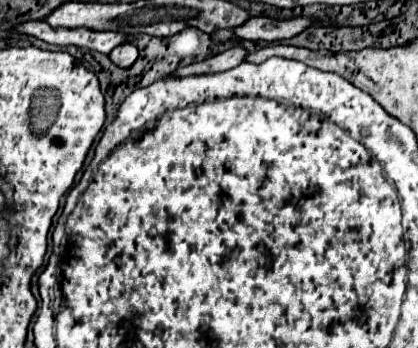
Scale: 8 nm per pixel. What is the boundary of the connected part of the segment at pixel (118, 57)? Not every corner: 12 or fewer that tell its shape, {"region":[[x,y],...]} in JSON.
{"region":[[132,43],[112,49],[112,63],[132,67],[138,49]]}

